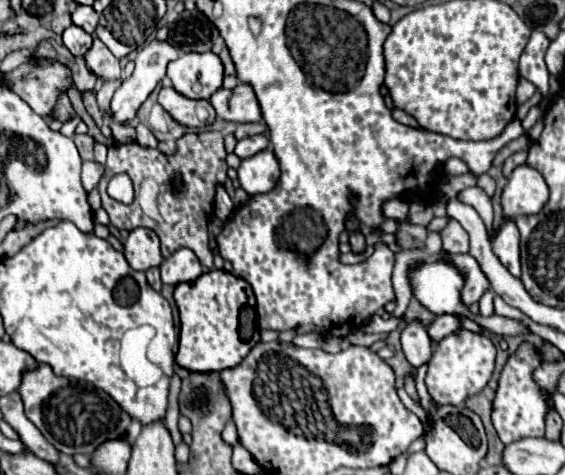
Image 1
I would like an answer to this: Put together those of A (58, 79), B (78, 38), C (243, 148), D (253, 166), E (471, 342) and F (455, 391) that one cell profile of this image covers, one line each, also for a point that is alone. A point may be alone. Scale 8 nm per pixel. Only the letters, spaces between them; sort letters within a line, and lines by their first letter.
A
B
C
D
E F

